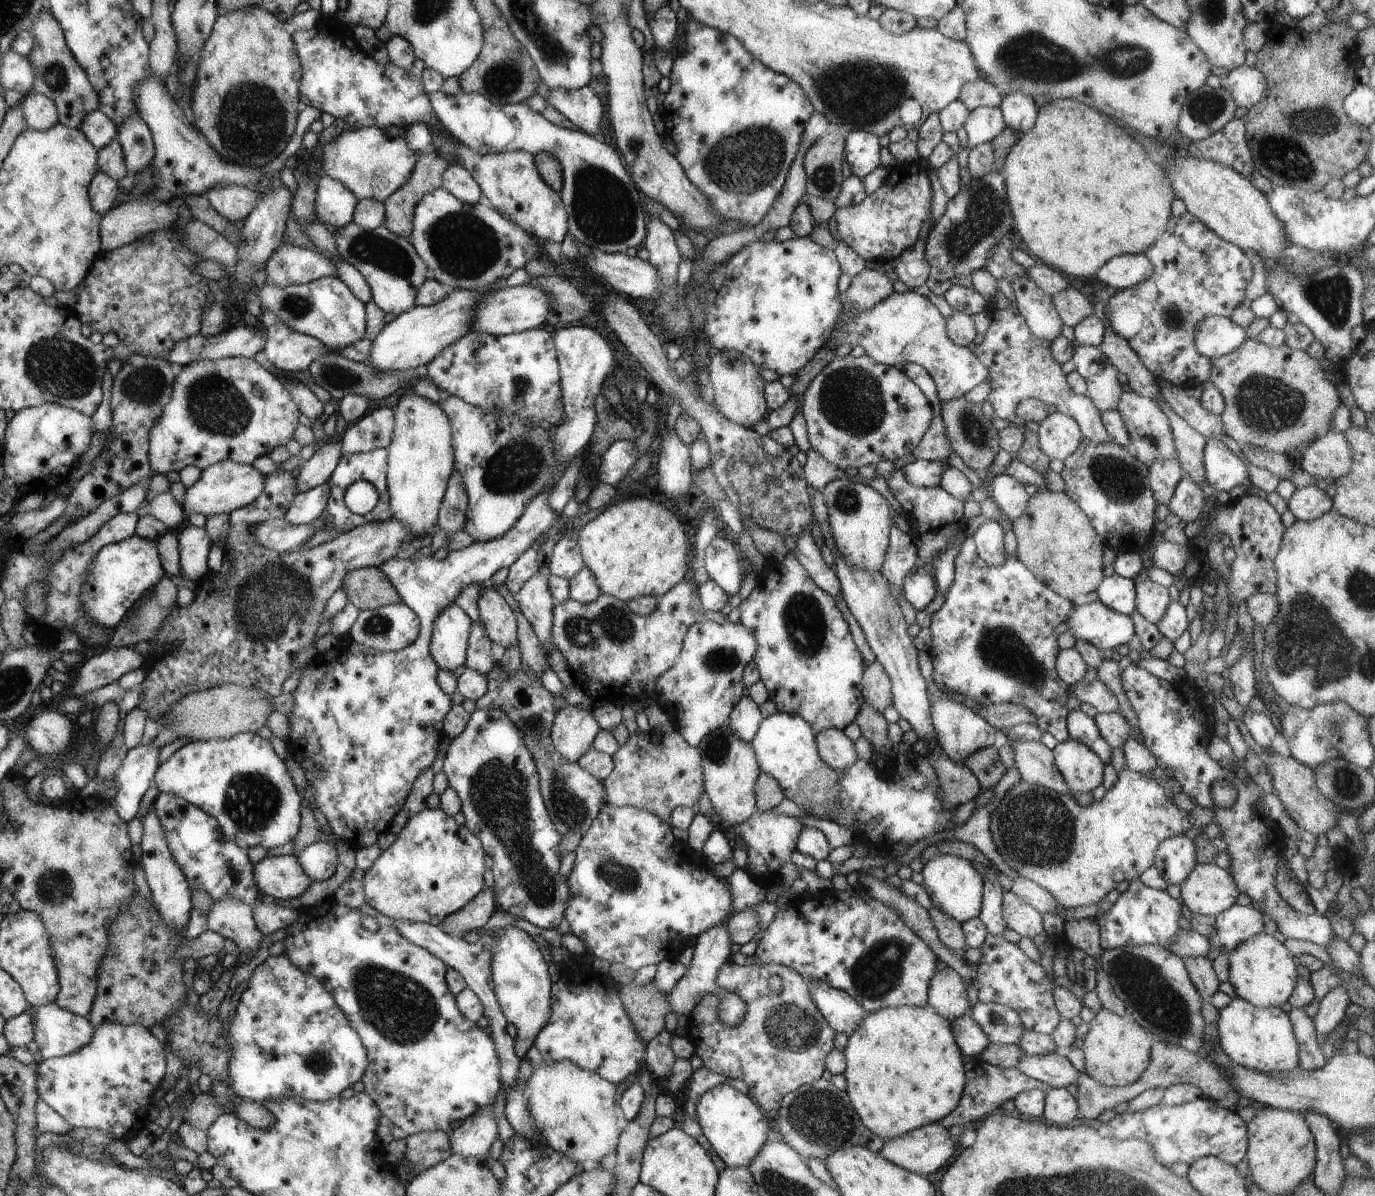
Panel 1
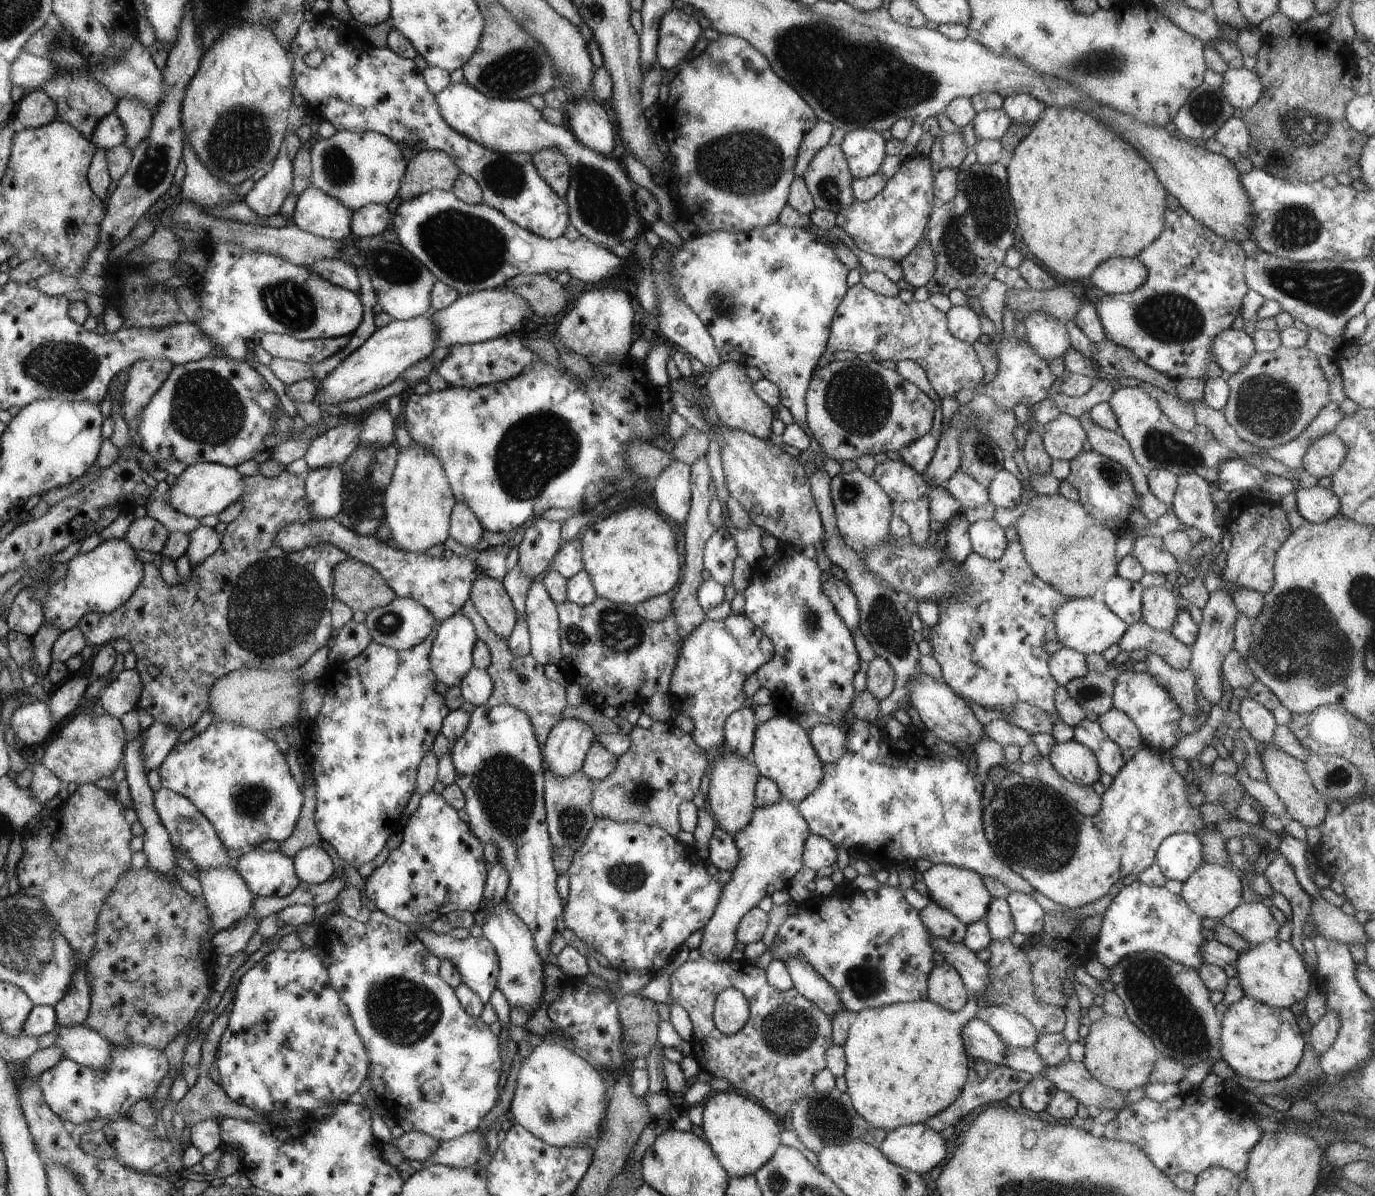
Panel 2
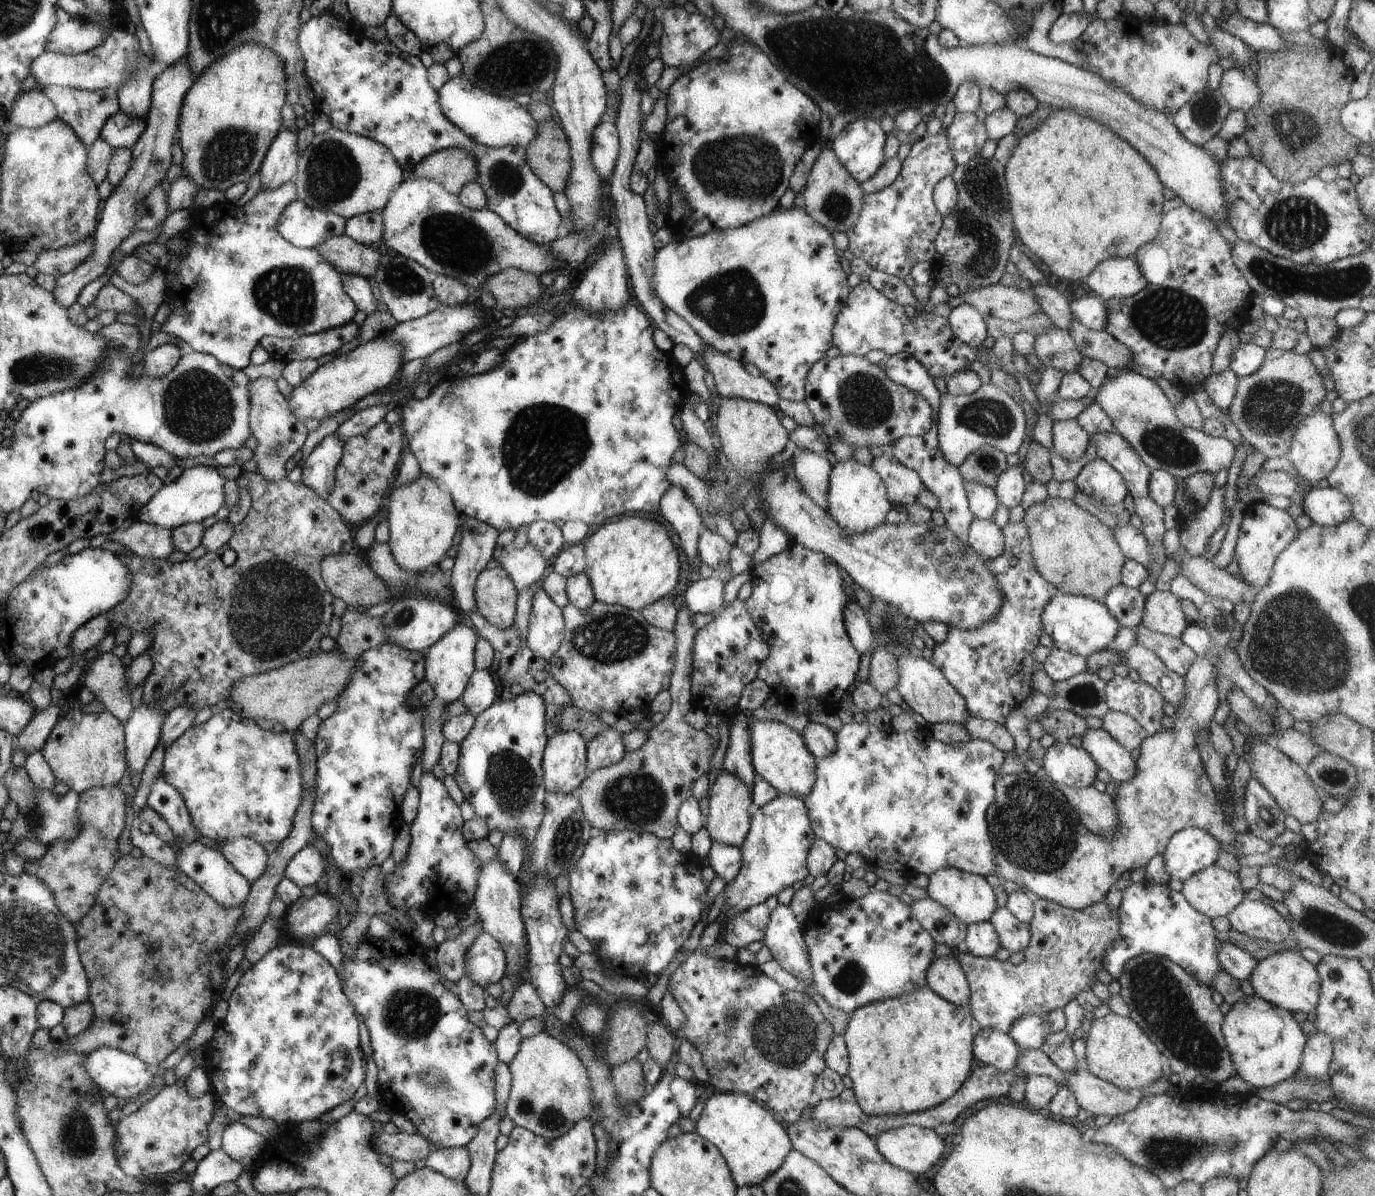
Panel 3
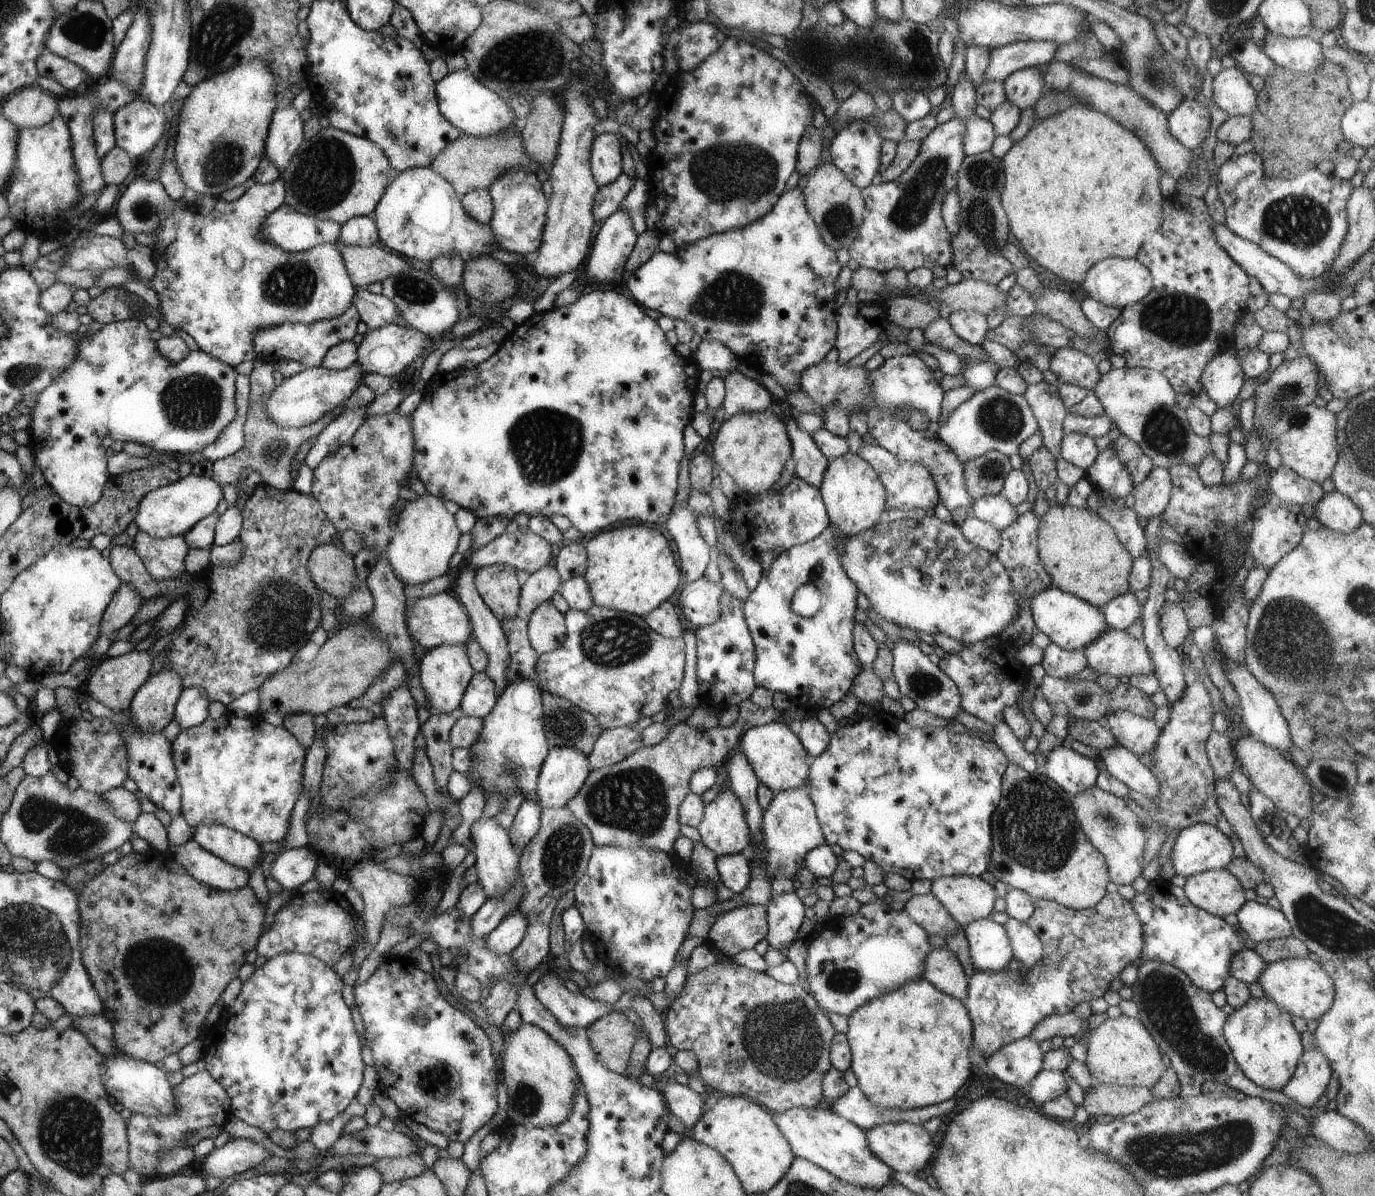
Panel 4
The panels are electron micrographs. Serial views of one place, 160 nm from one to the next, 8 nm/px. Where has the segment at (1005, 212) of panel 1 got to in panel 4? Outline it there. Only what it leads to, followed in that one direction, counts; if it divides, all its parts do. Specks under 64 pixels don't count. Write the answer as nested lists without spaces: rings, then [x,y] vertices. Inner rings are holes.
[[[990,151],[964,157],[962,166],[957,172],[955,186],[961,204],[959,214],[961,220],[958,222],[958,232],[950,238],[953,255],[949,268],[956,269],[966,279],[976,279],[997,285],[1000,280],[1014,272],[1013,264],[1002,254],[1003,246],[1008,243],[1011,230],[1001,203],[1004,185],[1001,159],[994,157]]]

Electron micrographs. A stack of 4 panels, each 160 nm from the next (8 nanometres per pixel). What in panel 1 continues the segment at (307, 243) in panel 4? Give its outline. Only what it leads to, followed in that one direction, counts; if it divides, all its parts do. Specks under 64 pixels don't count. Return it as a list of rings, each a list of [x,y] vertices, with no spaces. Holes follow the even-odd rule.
[[[321,175],[316,187],[315,211],[318,221],[333,230],[344,229],[354,220],[355,206],[360,200],[338,179]]]

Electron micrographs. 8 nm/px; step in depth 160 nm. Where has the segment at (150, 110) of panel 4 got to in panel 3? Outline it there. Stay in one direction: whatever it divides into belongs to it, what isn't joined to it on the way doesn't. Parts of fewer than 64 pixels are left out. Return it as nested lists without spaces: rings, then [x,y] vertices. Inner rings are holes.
[[[119,111],[107,120],[99,138],[114,149],[131,149],[144,129],[145,119],[134,118]]]

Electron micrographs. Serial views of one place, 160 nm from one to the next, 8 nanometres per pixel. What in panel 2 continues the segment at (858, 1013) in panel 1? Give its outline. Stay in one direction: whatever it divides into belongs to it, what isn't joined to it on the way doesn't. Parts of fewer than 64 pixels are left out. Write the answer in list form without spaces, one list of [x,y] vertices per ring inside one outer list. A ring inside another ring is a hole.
[[[802,957],[784,960],[793,980],[793,987],[813,1002],[831,1019],[843,1008],[836,989]]]

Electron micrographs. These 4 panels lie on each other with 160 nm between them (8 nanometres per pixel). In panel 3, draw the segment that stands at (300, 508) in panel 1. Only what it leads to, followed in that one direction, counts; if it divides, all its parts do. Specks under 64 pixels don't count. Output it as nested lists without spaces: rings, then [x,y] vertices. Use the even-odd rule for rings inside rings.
[[[336,433],[329,435],[322,439],[303,465],[302,483],[311,487],[325,501],[335,485],[336,470],[343,458],[344,443]]]

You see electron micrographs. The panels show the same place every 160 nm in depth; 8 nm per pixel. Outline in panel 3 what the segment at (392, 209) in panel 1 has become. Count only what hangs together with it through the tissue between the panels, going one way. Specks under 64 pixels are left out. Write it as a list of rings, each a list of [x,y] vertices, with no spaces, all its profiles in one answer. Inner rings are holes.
[[[444,149],[423,158],[411,175],[440,183],[449,192],[458,195],[467,182],[477,180],[479,172],[471,152],[464,149]]]

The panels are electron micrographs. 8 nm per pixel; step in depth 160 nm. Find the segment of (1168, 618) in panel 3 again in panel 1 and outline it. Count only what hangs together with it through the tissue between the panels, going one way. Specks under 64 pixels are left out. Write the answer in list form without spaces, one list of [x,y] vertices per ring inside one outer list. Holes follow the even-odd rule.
[[[1149,577],[1143,582],[1135,584],[1135,591],[1135,609],[1152,623],[1156,623],[1164,616],[1167,606],[1170,606],[1170,603],[1175,599],[1173,590],[1153,582]]]

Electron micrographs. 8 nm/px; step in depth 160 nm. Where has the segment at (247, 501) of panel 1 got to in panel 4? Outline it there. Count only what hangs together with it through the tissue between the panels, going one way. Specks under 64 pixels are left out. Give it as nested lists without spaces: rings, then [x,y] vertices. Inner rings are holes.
[[[190,473],[172,484],[145,494],[135,510],[133,521],[140,531],[159,539],[184,536],[197,522],[214,513],[222,498],[222,486],[215,479]]]

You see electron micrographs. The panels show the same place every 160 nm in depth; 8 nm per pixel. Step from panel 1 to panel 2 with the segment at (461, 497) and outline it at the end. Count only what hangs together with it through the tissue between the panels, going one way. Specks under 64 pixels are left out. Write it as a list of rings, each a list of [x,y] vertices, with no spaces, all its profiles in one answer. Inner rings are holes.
[[[457,500],[451,512],[452,538],[470,548],[483,538],[484,531],[475,512],[465,502]]]

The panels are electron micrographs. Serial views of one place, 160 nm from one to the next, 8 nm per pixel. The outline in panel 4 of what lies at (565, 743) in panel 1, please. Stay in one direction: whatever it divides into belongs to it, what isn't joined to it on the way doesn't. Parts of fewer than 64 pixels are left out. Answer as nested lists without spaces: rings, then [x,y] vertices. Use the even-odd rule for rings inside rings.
[[[550,747],[539,773],[537,793],[543,807],[563,807],[591,774],[589,756],[578,747]]]

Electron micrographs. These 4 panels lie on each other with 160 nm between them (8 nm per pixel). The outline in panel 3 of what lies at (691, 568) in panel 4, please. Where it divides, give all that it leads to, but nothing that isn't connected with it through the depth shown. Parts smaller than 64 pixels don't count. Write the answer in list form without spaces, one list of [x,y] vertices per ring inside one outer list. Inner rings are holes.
[[[672,485],[660,501],[658,515],[670,522],[672,530],[679,535],[684,559],[690,568],[700,564],[697,544],[705,526],[690,495],[679,486]]]

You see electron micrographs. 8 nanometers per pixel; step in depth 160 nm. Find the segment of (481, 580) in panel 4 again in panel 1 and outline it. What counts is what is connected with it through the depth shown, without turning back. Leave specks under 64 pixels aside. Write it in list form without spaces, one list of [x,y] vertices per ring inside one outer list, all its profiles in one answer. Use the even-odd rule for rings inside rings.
[[[484,587],[478,602],[479,620],[494,644],[502,648],[516,647],[516,619],[512,608],[500,596],[498,589]]]

